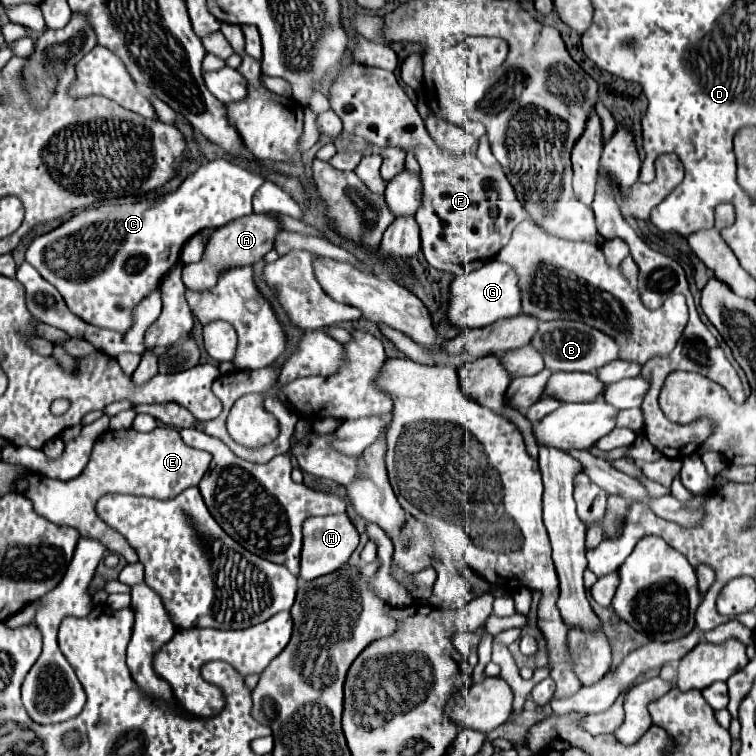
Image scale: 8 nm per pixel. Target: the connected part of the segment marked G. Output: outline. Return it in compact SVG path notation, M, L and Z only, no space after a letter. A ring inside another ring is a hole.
M489 260L487 266L459 276L451 282L447 318L457 328L483 328L501 318L513 318L521 312L521 292L517 290L517 276L509 266Z

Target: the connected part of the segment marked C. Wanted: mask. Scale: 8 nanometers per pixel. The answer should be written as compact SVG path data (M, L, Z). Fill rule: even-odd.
M227 160L207 162L197 172L189 174L173 192L131 204L103 204L97 208L79 210L55 230L37 236L27 248L27 262L59 290L67 308L75 316L99 328L127 332L133 326L133 308L149 296L161 284L165 274L179 262L183 244L203 228L219 228L241 216L249 216L253 212L251 198L263 182L265 180L259 174L253 174Z

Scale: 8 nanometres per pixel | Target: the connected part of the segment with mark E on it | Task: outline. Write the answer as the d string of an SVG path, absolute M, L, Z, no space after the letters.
M157 426L151 432L129 430L107 430L103 432L95 444L91 458L81 472L79 478L61 482L45 478L37 472L25 472L13 484L13 492L23 494L31 500L35 512L47 518L53 524L71 526L81 532L85 538L97 538L101 544L107 544L107 550L123 556L127 562L137 562L137 554L127 544L125 538L117 538L115 530L109 528L95 512L95 504L105 494L133 494L147 496L157 500L169 500L181 494L183 490L197 486L203 474L207 472L211 462L211 454L191 448L183 442L179 430L169 426Z

